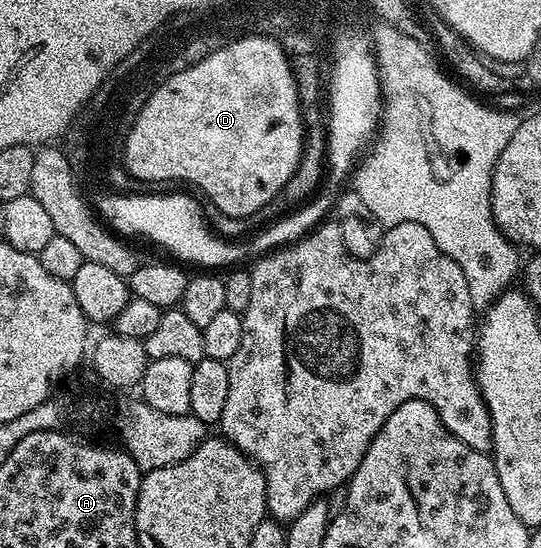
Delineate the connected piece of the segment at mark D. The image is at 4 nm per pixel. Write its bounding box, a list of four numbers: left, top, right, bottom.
[122,34,304,216]

